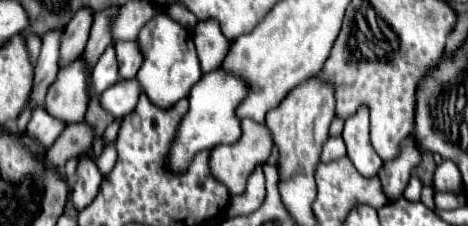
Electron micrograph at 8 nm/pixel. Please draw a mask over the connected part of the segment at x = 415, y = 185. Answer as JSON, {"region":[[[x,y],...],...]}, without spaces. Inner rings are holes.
{"region":[[[412,175],[410,183],[408,183],[408,189],[406,189],[406,199],[410,201],[420,201],[420,191],[422,191],[422,183],[416,175]]]}

